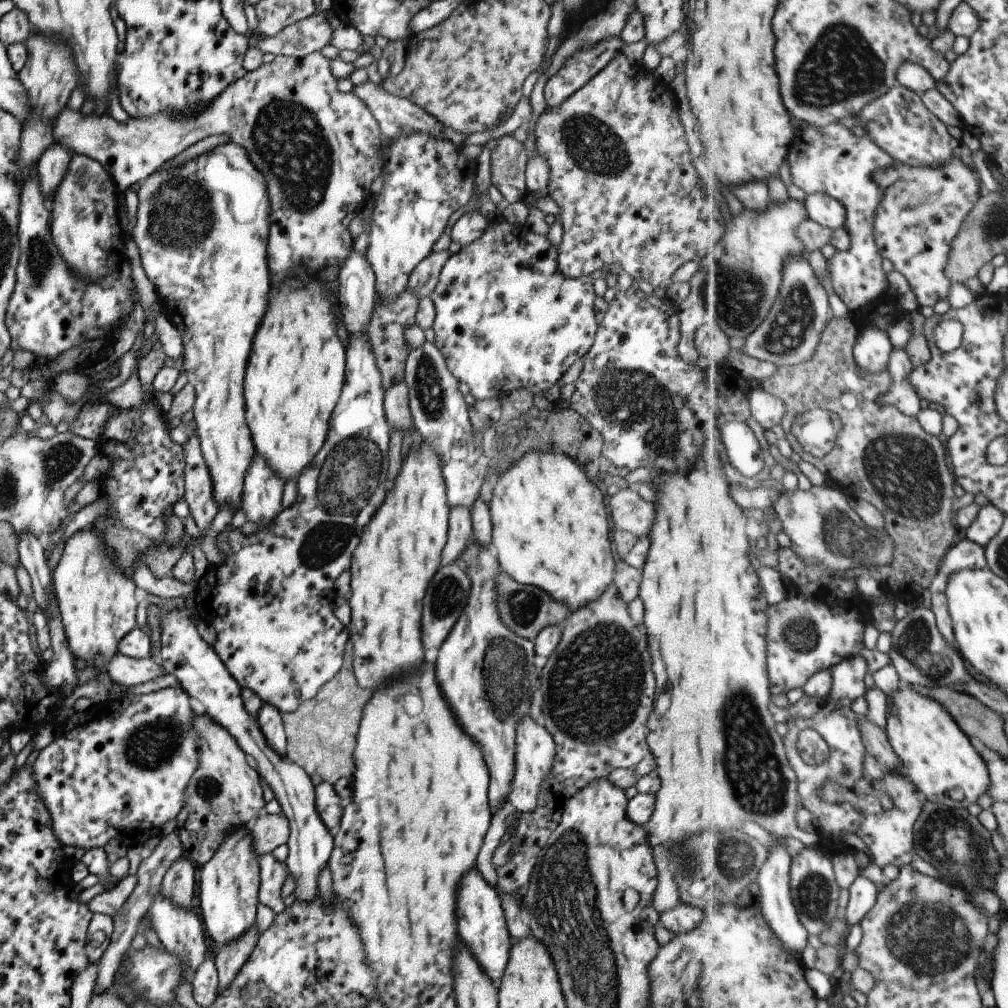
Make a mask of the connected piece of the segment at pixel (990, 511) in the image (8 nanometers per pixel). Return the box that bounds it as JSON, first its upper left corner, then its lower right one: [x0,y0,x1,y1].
[967,505,1007,547]

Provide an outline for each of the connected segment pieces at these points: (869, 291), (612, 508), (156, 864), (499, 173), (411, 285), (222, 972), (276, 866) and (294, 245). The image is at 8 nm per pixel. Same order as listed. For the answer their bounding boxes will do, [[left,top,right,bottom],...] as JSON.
[[789,123,896,315],[608,489,654,536],[94,830,184,993],[491,135,527,204],[407,250,450,298],[214,925,259,996],[259,853,289,914],[51,51,385,284]]

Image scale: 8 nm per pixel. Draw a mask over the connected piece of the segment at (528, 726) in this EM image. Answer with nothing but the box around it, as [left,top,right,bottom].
[507,715,556,814]

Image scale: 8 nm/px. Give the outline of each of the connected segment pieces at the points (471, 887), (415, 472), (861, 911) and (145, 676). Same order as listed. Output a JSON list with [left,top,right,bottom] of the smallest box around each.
[[456,868,512,984],[347,438,451,688],[847,877,880,926],[105,651,162,687]]

